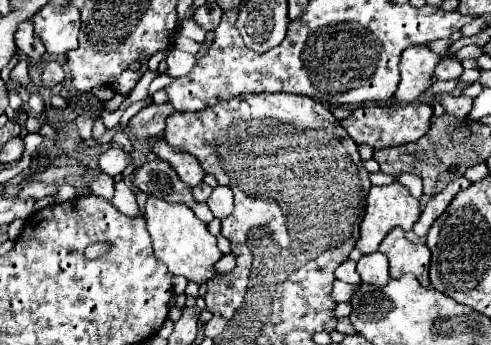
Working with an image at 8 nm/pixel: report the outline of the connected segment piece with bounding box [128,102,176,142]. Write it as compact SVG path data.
M168 102L162 106L158 104L146 106L128 122L128 128L136 140L146 140L146 142L154 140L164 130L164 120L170 112L176 112L176 110Z

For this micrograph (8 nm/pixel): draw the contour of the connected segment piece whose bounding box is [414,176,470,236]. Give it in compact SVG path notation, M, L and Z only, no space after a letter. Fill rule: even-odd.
M462 176L460 180L454 180L452 184L448 184L442 192L434 194L434 196L428 200L428 204L424 206L418 222L414 224L416 236L426 236L428 230L430 230L430 226L432 226L432 222L446 210L446 206L452 202L452 198L454 198L460 190L466 190L468 186L470 186L470 180Z

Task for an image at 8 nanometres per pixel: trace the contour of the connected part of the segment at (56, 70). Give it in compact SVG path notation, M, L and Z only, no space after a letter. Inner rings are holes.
M50 60L42 70L42 88L54 88L64 78L64 68L60 62Z

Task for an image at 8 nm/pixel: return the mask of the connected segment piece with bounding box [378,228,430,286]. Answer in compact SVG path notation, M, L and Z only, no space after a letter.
M394 228L382 240L380 252L384 252L390 260L390 276L400 278L402 274L414 274L422 286L428 286L428 264L430 250L426 244L414 244L406 240L402 228Z

